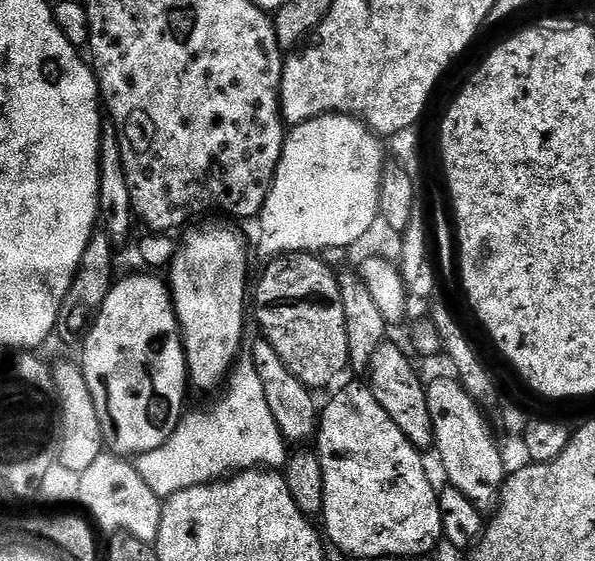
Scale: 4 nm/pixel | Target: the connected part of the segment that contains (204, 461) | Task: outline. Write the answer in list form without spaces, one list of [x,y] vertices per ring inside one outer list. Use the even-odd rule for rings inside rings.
[[[240,358],[230,370],[224,387],[225,392],[213,403],[197,409],[191,414],[188,412],[177,424],[168,442],[162,443],[153,450],[144,451],[137,457],[135,466],[138,473],[158,498],[166,499],[184,488],[214,482],[216,479],[226,476],[230,471],[284,468],[289,457],[288,446],[286,440],[281,436],[274,414],[271,413],[266,394],[263,393],[262,381],[259,380],[258,370],[255,369],[252,359]]]

